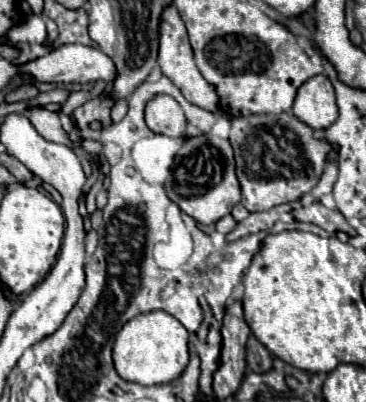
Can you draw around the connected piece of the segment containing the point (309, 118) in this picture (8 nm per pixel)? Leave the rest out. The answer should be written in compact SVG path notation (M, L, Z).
M314 75L296 93L292 113L312 129L326 129L338 119L334 87L326 75Z

